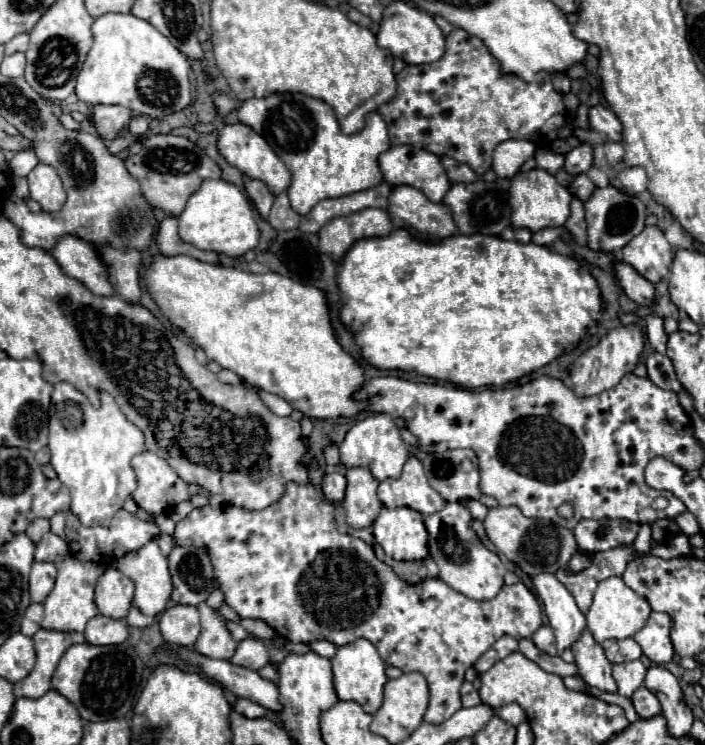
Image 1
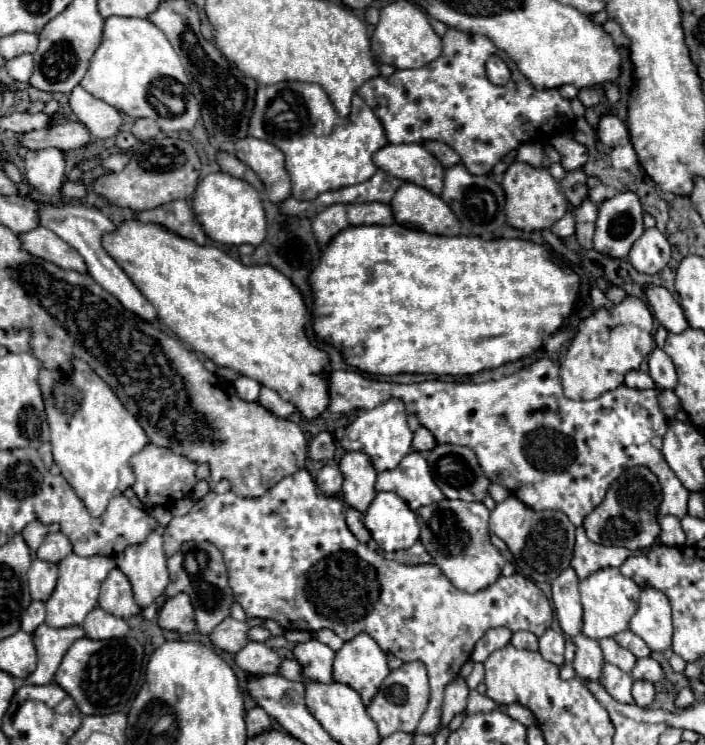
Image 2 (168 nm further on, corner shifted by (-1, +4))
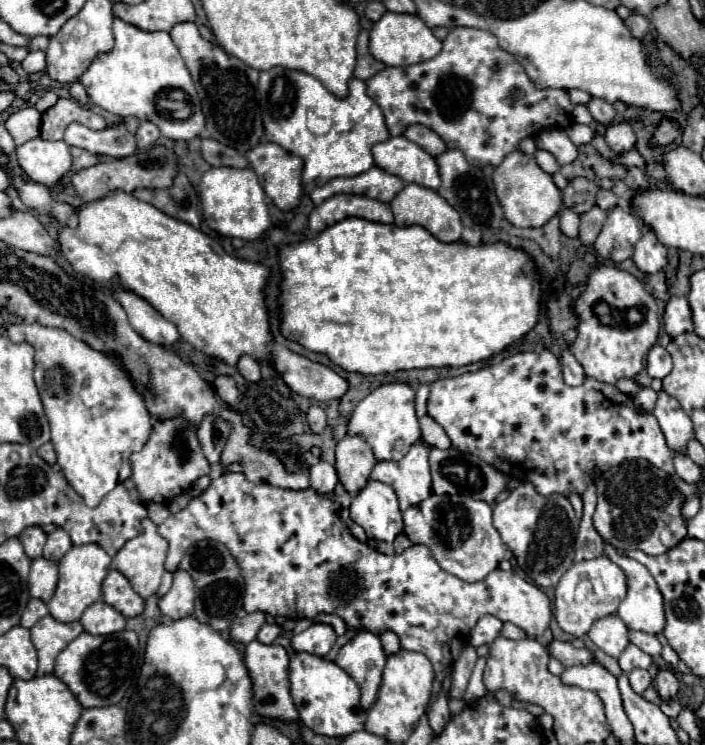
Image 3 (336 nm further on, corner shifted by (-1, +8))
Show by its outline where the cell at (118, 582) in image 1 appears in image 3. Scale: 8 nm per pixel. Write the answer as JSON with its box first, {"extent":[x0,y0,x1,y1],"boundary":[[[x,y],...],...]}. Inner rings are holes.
{"extent":[103,569,143,617],"boundary":[[[111,569],[111,573],[103,581],[103,601],[115,607],[125,617],[135,617],[143,613],[143,599],[133,591],[123,573]]]}

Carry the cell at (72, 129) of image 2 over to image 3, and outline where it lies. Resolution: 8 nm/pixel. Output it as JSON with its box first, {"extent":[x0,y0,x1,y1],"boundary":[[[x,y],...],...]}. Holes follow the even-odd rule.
{"extent":[67,123,135,159],"boundary":[[[71,123],[67,127],[67,145],[81,147],[89,153],[121,159],[135,153],[135,135],[129,133],[125,123],[101,131],[93,131],[81,123]]]}

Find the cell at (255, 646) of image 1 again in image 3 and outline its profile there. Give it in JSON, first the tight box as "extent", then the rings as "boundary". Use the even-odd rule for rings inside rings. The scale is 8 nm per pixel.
{"extent":[245,639,299,721],"boundary":[[[257,639],[245,647],[245,663],[253,681],[253,705],[261,717],[297,721],[299,713],[291,699],[289,683],[289,655],[281,645],[263,645]]]}

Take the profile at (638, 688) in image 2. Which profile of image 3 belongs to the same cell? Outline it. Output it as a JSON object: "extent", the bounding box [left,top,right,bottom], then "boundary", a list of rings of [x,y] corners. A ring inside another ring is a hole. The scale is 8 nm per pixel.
{"extent":[629,669,651,695],"boundary":[[[633,669],[633,671],[629,673],[629,683],[631,683],[633,691],[641,695],[641,693],[651,685],[651,675],[649,675],[649,671],[645,671],[645,669]]]}

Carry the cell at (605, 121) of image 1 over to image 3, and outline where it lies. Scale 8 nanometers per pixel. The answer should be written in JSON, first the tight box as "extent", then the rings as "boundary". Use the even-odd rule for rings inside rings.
{"extent":[605,123,635,153],"boundary":[[[611,123],[605,131],[605,141],[613,153],[625,153],[635,147],[635,133],[629,123]]]}

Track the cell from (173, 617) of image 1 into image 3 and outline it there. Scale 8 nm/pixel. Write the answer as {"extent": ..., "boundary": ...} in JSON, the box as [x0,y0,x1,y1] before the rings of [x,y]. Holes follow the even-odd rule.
{"extent":[159,571,195,621],"boundary":[[[175,571],[173,573],[173,585],[167,591],[167,595],[163,595],[159,599],[159,609],[165,617],[177,621],[183,617],[191,617],[193,615],[193,599],[195,599],[195,587],[191,581],[189,573],[183,571]]]}

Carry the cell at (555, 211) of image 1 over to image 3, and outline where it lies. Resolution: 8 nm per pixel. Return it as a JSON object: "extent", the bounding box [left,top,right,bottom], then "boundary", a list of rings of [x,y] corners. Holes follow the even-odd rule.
{"extent":[493,151,563,227],"boundary":[[[521,151],[509,153],[503,159],[503,163],[495,167],[493,181],[495,181],[495,193],[499,197],[499,203],[503,205],[505,219],[515,227],[541,227],[549,219],[553,219],[563,207],[561,191],[553,183],[553,177],[539,169],[533,155],[525,155]]]}

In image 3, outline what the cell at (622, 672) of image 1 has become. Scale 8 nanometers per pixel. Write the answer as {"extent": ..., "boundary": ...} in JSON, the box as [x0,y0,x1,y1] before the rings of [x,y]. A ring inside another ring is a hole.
{"extent":[589,617,629,659],"boundary":[[[605,617],[603,621],[595,621],[595,625],[591,627],[589,639],[603,649],[607,655],[611,655],[613,659],[619,659],[621,653],[627,649],[629,639],[627,639],[627,627],[625,623],[617,617]]]}

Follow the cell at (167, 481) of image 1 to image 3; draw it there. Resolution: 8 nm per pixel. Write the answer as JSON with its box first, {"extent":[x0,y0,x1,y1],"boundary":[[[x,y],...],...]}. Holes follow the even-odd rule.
{"extent":[131,417,209,503],"boundary":[[[175,417],[169,421],[157,421],[153,425],[149,441],[141,451],[131,455],[131,469],[131,479],[135,481],[135,487],[145,503],[169,503],[175,495],[185,493],[193,481],[207,475],[209,463],[203,457],[195,429],[183,417]]]}

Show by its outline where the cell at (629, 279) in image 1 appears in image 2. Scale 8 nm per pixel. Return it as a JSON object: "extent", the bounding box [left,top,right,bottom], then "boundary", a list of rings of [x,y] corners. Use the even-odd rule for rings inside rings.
{"extent":[647,287,689,333],"boundary":[[[649,287],[647,299],[655,313],[655,319],[669,333],[683,333],[689,327],[681,305],[675,301],[675,297],[665,287]]]}

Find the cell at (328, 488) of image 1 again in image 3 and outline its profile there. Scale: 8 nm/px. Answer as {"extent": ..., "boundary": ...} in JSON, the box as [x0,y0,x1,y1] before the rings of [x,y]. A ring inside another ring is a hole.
{"extent":[309,461,337,495],"boundary":[[[319,461],[317,465],[309,467],[309,477],[311,477],[311,489],[315,489],[317,493],[323,493],[323,495],[333,493],[335,485],[337,485],[337,471],[327,461]]]}

